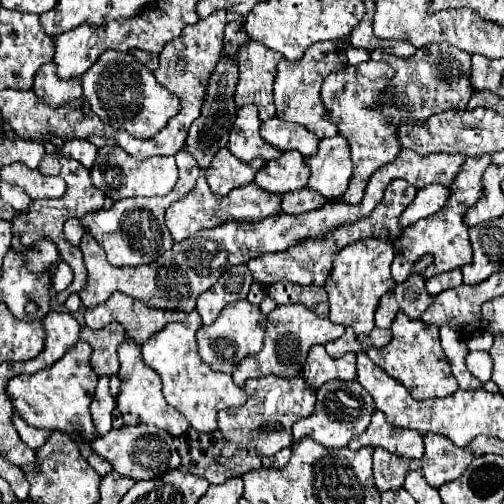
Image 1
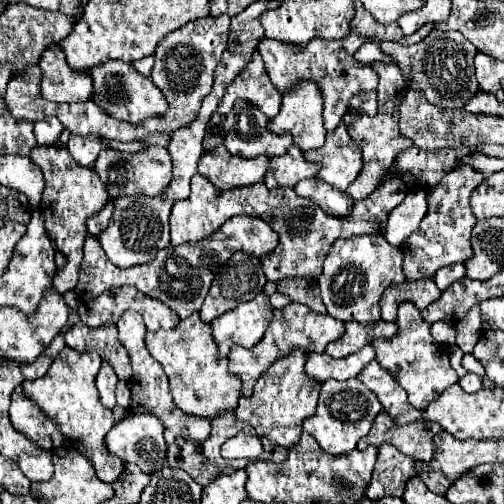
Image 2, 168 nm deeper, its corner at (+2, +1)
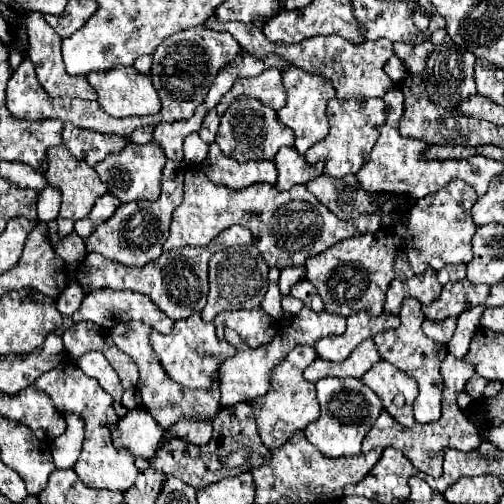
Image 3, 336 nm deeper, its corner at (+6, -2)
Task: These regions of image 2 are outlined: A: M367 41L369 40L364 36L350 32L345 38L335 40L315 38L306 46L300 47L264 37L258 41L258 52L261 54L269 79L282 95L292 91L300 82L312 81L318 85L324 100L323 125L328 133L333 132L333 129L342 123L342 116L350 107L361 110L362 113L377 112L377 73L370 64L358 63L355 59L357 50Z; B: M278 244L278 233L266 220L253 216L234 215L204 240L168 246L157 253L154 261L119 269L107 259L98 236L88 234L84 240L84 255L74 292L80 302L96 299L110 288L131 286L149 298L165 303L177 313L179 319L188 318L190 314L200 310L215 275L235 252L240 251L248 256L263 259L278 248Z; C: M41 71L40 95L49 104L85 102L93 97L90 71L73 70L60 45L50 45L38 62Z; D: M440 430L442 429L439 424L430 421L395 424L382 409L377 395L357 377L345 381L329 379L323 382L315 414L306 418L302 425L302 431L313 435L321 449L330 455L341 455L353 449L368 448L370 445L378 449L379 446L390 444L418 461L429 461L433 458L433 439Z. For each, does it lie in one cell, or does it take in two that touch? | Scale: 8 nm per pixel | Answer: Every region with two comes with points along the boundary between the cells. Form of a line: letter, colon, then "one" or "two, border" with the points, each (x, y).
A: two, border (375, 89), (357, 93), (349, 101), (350, 106)
B: one
C: one
D: two, border (382, 409), (376, 415), (367, 434), (356, 443), (356, 448)

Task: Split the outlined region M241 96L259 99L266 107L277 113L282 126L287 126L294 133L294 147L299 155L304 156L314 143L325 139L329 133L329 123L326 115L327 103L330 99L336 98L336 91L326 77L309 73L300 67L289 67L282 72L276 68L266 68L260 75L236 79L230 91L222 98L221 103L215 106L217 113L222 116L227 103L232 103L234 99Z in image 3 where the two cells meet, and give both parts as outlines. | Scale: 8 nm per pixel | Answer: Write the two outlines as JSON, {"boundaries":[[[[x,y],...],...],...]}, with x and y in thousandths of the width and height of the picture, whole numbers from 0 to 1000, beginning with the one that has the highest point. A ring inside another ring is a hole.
{"boundaries":[[[[585,131],[562,143],[562,169],[567,179],[567,206],[548,224],[560,250],[581,258],[583,292],[593,308],[603,310],[623,284],[645,276],[653,264],[647,214],[651,200],[667,194],[667,181],[647,153],[613,145]]],[[[528,135],[516,149],[468,157],[456,181],[440,194],[438,204],[427,210],[431,224],[440,230],[450,204],[460,204],[464,196],[478,190],[514,196],[528,212],[550,222],[567,206],[567,179],[562,169],[562,143],[548,135]]]]}

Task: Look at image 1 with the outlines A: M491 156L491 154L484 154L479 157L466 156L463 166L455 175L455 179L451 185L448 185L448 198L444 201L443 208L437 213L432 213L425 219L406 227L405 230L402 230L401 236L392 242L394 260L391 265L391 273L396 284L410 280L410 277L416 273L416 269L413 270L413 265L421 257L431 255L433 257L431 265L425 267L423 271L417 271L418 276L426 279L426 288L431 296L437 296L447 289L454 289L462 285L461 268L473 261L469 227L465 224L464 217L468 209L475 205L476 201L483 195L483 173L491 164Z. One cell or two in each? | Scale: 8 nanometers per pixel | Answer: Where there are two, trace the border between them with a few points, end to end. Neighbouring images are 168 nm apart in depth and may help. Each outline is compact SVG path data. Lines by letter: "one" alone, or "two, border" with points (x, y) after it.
A: two, border (460, 269), (452, 268), (449, 271), (441, 272), (426, 279)

